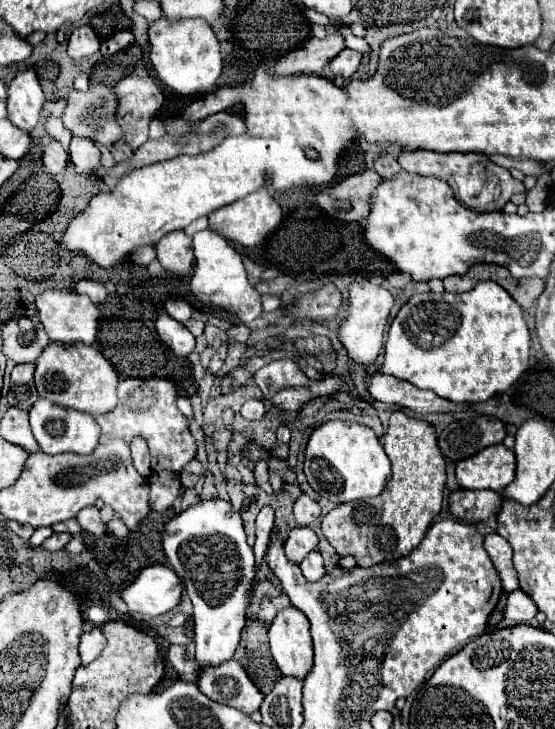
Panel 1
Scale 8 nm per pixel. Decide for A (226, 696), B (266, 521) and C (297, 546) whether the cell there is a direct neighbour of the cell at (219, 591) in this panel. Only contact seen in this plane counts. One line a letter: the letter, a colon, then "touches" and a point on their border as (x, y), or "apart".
A: touches (216, 664)
B: touches (254, 557)
C: apart

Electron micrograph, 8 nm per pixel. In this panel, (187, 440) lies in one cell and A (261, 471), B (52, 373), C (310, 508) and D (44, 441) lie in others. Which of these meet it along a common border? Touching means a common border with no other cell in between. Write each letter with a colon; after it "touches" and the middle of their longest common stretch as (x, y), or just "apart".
A: apart
B: touches (117, 401)
C: apart
D: touches (98, 427)

